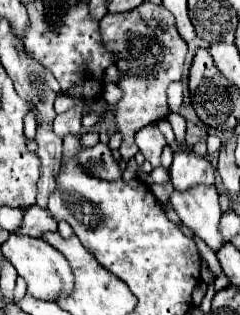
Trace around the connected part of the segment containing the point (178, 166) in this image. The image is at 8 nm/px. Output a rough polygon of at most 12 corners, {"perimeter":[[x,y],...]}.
{"perimeter":[[177,151],[169,175],[177,191],[215,185],[213,165]]}

